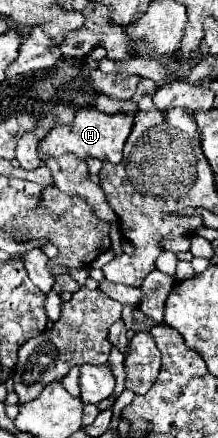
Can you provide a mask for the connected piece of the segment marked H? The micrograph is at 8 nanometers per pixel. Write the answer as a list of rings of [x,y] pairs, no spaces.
[[[81,107],[75,111],[75,119],[71,125],[57,125],[41,143],[39,143],[39,159],[45,157],[61,157],[65,153],[77,155],[81,161],[87,157],[95,157],[99,161],[119,163],[123,159],[123,145],[131,133],[133,117],[131,115],[105,115],[99,109]]]

